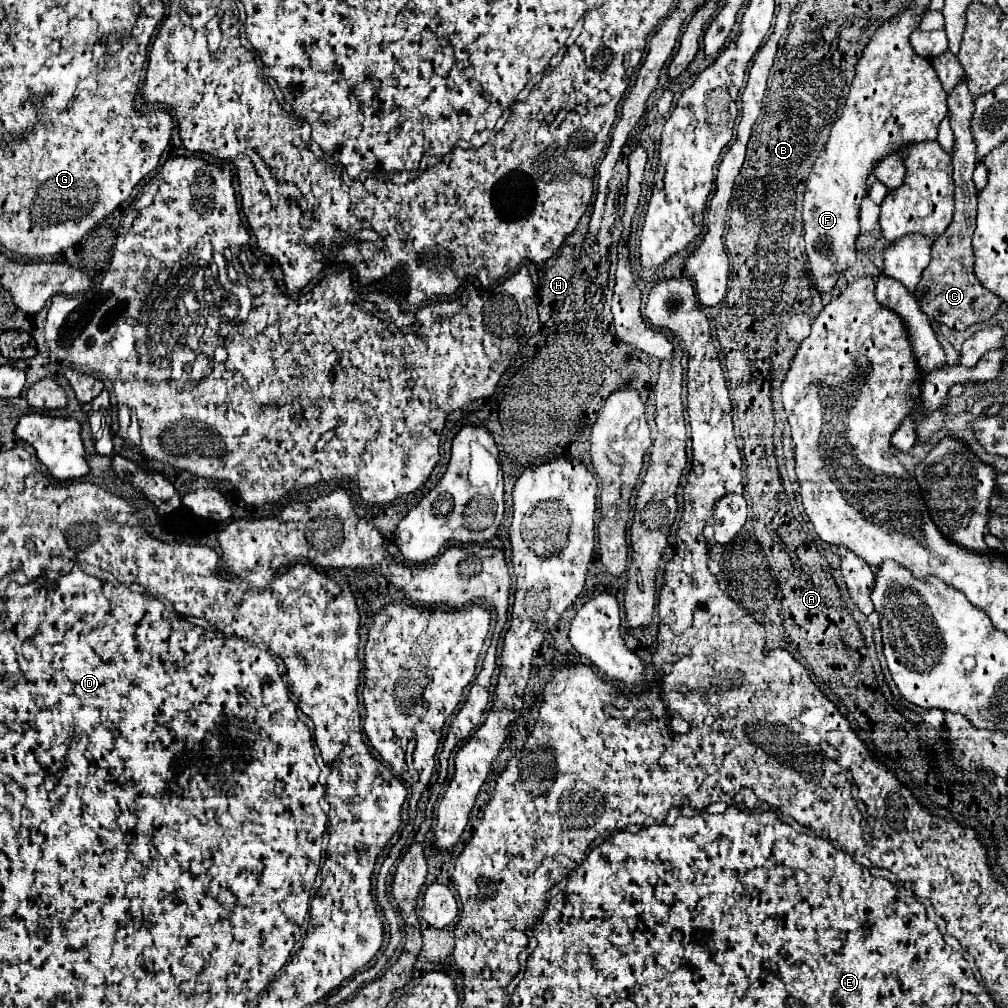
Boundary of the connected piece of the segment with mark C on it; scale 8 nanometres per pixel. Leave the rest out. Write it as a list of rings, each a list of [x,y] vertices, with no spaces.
[[[965,76],[963,80],[949,92],[947,96],[947,114],[953,126],[955,134],[955,152],[953,152],[953,180],[955,180],[955,216],[945,234],[941,234],[931,252],[931,262],[923,270],[923,276],[917,284],[915,298],[923,310],[923,314],[929,318],[929,322],[945,324],[953,330],[965,330],[975,322],[985,322],[991,318],[999,306],[1001,298],[997,298],[993,292],[989,292],[973,274],[973,248],[971,248],[971,236],[975,230],[975,210],[977,210],[977,188],[971,180],[971,174],[977,164],[977,146],[975,138],[971,134],[971,118],[973,118],[973,94],[969,94]]]

